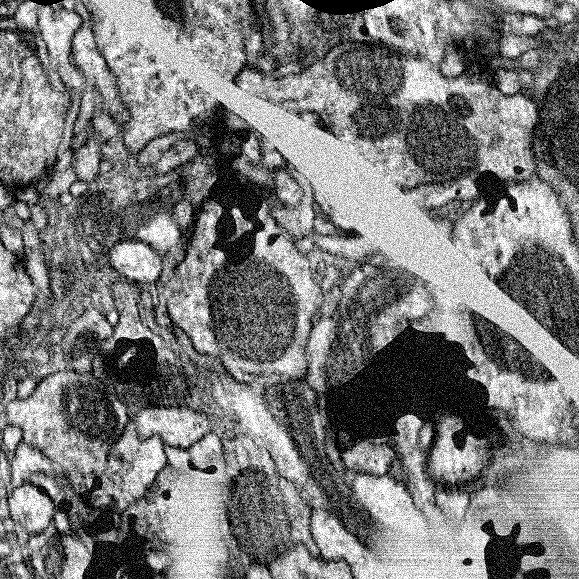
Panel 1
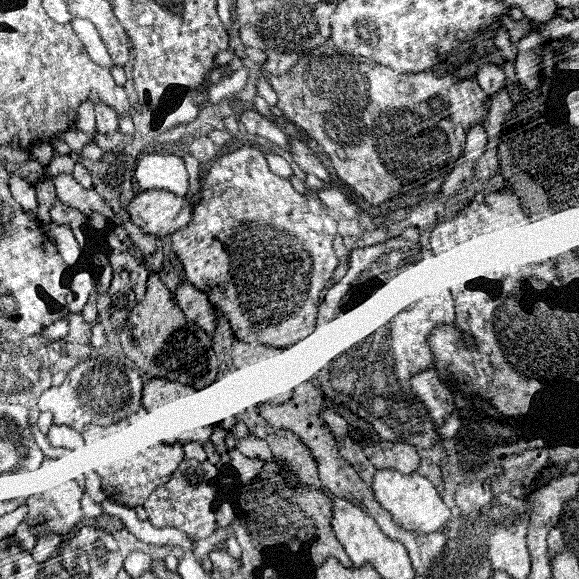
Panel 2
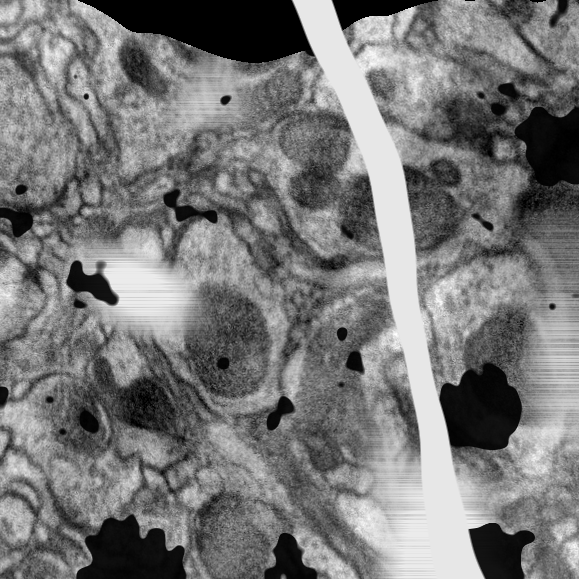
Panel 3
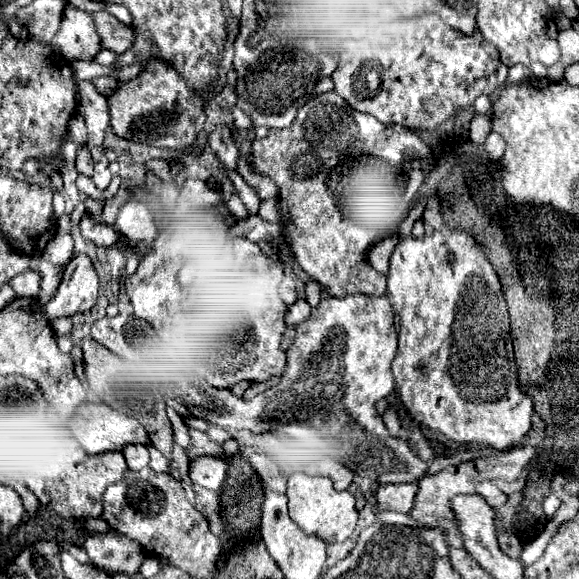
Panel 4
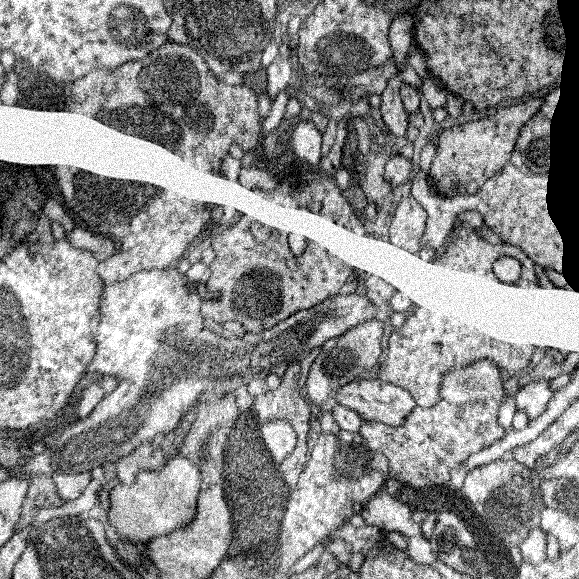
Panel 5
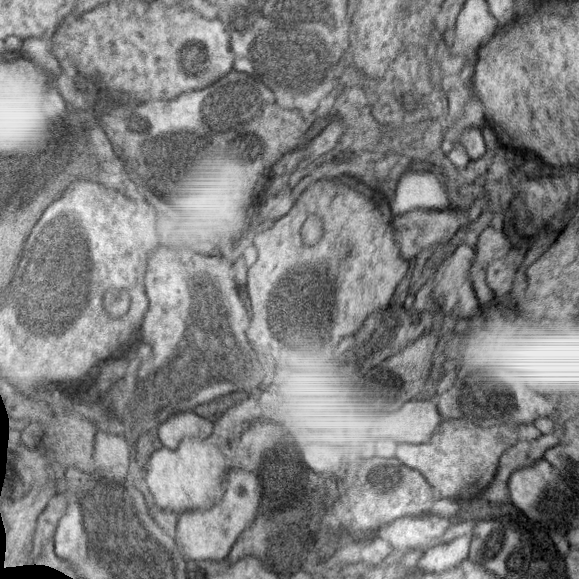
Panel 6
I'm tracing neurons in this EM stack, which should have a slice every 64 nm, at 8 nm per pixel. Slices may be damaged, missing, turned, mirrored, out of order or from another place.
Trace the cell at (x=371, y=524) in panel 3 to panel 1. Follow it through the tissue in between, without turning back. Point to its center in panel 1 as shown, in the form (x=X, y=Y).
(x=385, y=499)

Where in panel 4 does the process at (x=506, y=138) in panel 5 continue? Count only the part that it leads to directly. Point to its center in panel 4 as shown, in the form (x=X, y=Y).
(x=25, y=213)

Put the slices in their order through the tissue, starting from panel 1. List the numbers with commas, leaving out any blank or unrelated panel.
1, 3, 2, 6, 4, 5

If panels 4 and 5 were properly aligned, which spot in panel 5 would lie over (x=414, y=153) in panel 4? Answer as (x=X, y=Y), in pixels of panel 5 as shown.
(x=76, y=102)

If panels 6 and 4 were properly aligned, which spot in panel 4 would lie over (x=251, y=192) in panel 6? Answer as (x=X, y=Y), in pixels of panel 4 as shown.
(x=295, y=214)

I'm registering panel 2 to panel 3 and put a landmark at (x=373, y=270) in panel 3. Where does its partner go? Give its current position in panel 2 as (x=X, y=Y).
(x=414, y=211)

